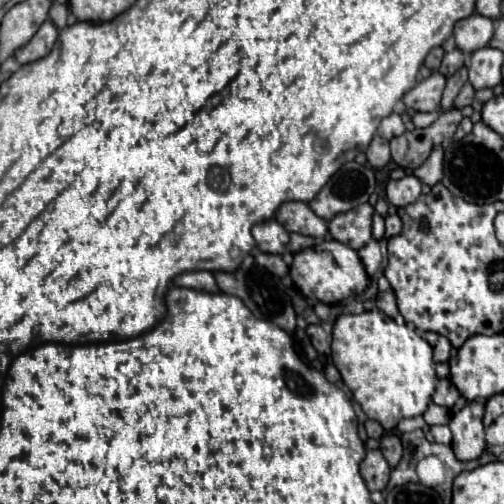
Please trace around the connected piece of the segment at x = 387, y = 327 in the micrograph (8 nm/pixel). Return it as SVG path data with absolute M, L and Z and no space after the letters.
M380 310L342 314L334 324L332 360L364 414L378 420L386 430L392 430L402 418L426 412L436 374L432 346L414 328L396 324Z

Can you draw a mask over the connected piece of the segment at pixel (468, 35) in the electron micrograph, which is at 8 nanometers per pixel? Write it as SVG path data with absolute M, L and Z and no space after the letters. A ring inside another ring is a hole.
M476 12L456 24L456 28L454 28L456 46L462 52L474 52L478 48L488 46L492 32L494 32L494 22Z

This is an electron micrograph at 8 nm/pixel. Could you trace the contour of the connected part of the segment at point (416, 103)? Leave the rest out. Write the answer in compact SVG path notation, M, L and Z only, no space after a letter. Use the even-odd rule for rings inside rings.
M432 72L428 78L420 80L412 90L404 94L404 104L416 112L432 112L440 108L442 90L446 78L440 72Z

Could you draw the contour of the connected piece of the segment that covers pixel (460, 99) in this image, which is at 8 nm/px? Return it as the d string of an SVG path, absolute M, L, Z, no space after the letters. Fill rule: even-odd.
M464 84L464 88L460 90L460 94L456 96L456 104L454 104L454 108L464 108L464 106L468 106L470 102L472 102L472 96L474 96L474 88L470 86L470 84Z

